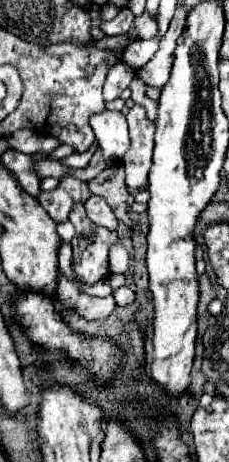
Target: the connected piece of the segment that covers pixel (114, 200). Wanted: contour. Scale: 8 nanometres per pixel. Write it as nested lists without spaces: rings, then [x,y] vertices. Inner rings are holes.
[[[107,164],[107,168],[103,170],[93,180],[87,182],[91,194],[97,194],[97,196],[103,196],[111,210],[115,212],[115,216],[119,220],[123,220],[129,228],[133,226],[131,218],[127,216],[127,198],[129,198],[129,192],[127,192],[127,184],[125,184],[125,166],[119,164]]]

